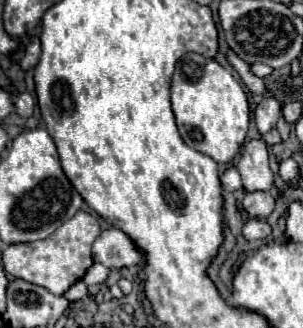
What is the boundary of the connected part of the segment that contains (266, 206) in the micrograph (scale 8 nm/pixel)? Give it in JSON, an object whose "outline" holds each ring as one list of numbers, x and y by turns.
{"outline":[[256,190,256,192,246,192,242,206,252,218,268,218,274,210,274,198,270,192]]}

